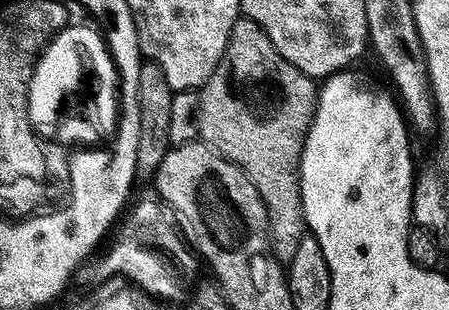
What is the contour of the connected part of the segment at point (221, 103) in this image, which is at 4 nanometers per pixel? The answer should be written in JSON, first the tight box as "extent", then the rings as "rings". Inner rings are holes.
{"extent":[199,17,318,264],"rings":[[[239,17],[227,37],[227,45],[223,49],[223,57],[219,57],[219,65],[215,65],[211,77],[207,77],[205,86],[200,88],[199,94],[201,96],[201,104],[199,105],[200,142],[209,144],[224,159],[229,159],[236,167],[240,167],[242,173],[251,181],[251,185],[255,185],[255,189],[259,193],[259,197],[269,214],[269,234],[271,236],[273,252],[277,254],[282,264],[289,264],[291,257],[295,257],[295,249],[299,249],[299,241],[307,234],[305,214],[301,211],[303,209],[303,197],[301,196],[301,154],[305,148],[307,133],[311,129],[313,118],[317,112],[318,84],[311,77],[307,77],[307,73],[295,69],[295,65],[291,65],[291,61],[284,59],[279,53],[279,49],[275,49],[275,45],[271,45],[271,37],[267,37],[267,33],[263,33],[263,29],[259,24],[250,19]]]}

